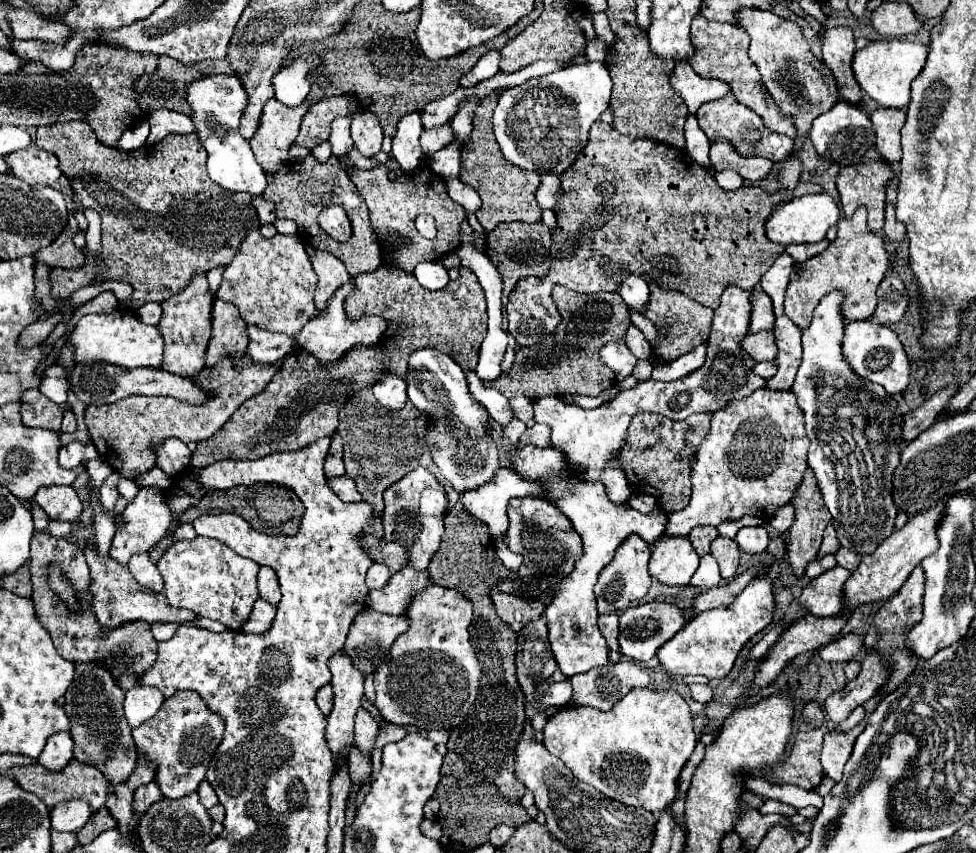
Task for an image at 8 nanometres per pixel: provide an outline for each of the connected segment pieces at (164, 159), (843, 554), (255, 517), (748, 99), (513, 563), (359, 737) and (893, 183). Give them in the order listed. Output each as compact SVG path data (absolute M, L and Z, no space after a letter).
M77 120L37 128L35 144L59 158L59 168L71 182L73 200L78 207L69 211L67 222L74 211L92 208L99 212L103 230L101 254L105 258L105 270L101 278L125 280L133 286L131 300L127 302L131 310L137 310L147 302L163 302L169 296L179 294L187 284L191 284L197 272L231 264L243 238L261 226L251 204L251 194L229 192L207 176L207 150L197 134L167 134L153 146L145 144L139 150L121 152L117 148L99 144L89 124Z
M839 548L837 554L835 554L835 558L837 558L837 564L839 564L839 566L843 566L843 568L847 568L847 570L853 572L853 570L859 566L861 554L857 554L857 552L853 552L853 550L847 550L847 548Z
M255 484L255 486L237 486L231 490L213 490L197 506L191 506L185 514L181 514L181 522L193 522L201 514L219 514L219 512L233 512L245 518L253 530L265 532L265 534L283 534L283 536L295 536L299 532L303 506L301 502L293 500L289 496L291 492L279 490L279 484Z
M697 14L693 18L691 24L691 44L695 48L695 54L691 56L689 64L693 66L693 70L703 76L703 78L717 78L723 80L731 86L731 92L735 94L739 104L745 104L747 108L751 108L753 112L757 112L765 126L769 130L781 132L789 138L797 136L797 130L793 126L793 122L789 118L785 118L785 114L779 110L777 102L773 100L773 96L767 92L765 84L761 82L761 74L757 70L757 66L749 60L747 50L749 50L749 34L745 34L745 30L737 28L735 24L727 24L727 22L713 22L703 18L701 14Z
M497 540L497 542L495 542L495 548L497 548L495 552L497 552L499 560L501 560L509 570L517 570L517 568L521 566L521 562L523 562L523 560L521 560L517 554L513 554L513 552L505 546L505 542L503 542L503 540Z
M359 708L355 714L355 744L357 744L357 748L365 754L371 754L377 732L379 732L379 724L373 720L373 716L365 708Z
M897 176L893 180L889 180L887 184L887 198L885 198L885 226L883 226L883 234L889 240L903 240L905 238L905 226L901 226L901 222L895 218L895 204L897 204Z

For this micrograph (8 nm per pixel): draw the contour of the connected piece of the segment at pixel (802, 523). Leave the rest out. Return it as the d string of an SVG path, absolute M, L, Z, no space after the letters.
M809 470L805 474L805 482L801 484L801 488L797 488L797 494L793 496L793 504L797 506L797 518L795 518L793 526L789 528L787 562L791 564L793 574L797 578L801 578L805 574L807 564L817 558L817 552L819 552L819 546L821 546L821 538L823 538L823 530L831 522L829 510L825 510L825 506L821 502L821 494L817 494L817 486L813 486L813 474L809 474Z

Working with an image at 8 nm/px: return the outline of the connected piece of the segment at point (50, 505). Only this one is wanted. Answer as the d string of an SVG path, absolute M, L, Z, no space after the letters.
M49 486L39 490L33 498L49 516L49 520L75 522L81 514L81 502L71 486Z

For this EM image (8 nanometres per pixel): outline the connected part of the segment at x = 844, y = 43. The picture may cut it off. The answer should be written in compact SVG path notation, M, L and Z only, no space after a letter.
M829 28L823 32L825 32L823 64L833 72L839 98L853 106L859 106L863 96L851 70L851 62L855 54L853 32L849 28Z

